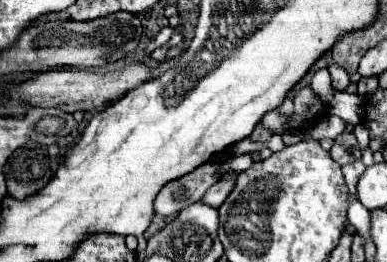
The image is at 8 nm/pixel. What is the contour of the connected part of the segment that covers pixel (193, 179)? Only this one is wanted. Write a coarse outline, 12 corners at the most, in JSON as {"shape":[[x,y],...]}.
{"shape":[[231,155],[201,165],[167,183],[155,213],[167,219],[199,201],[223,173],[241,173],[251,155]]}

